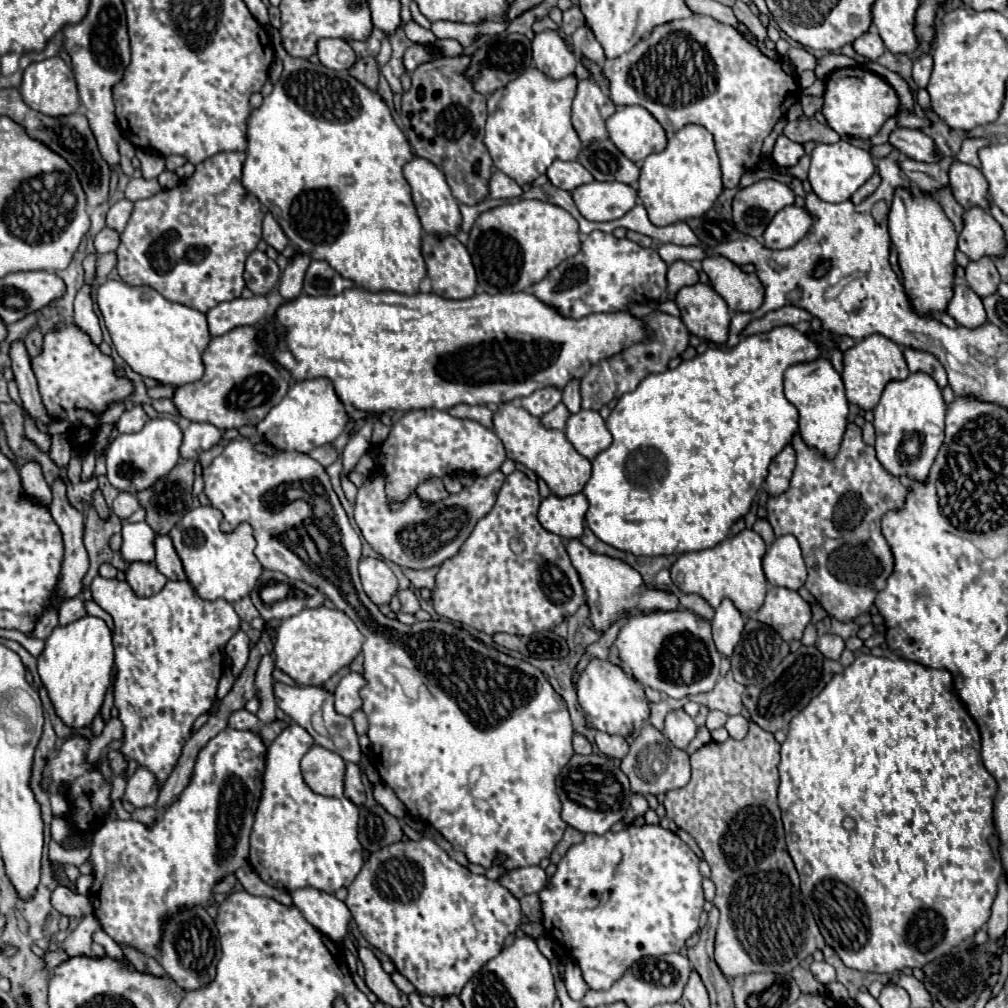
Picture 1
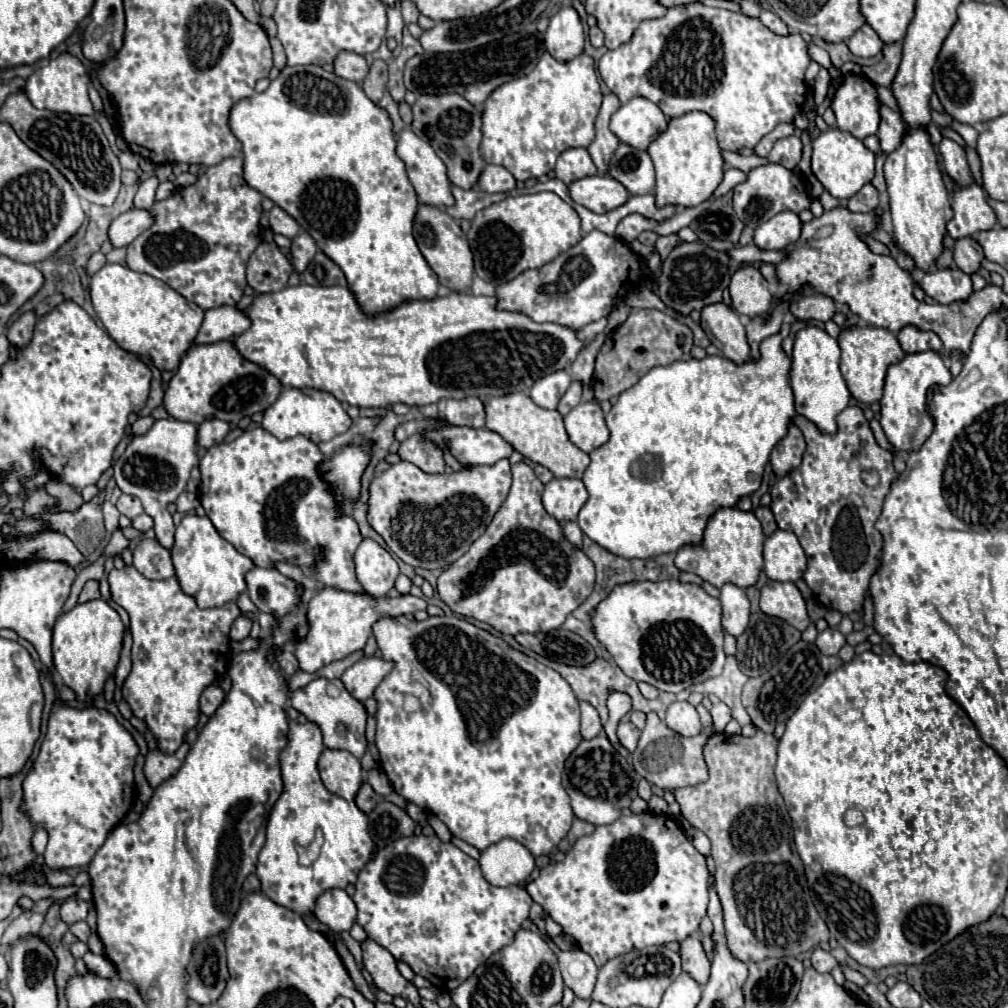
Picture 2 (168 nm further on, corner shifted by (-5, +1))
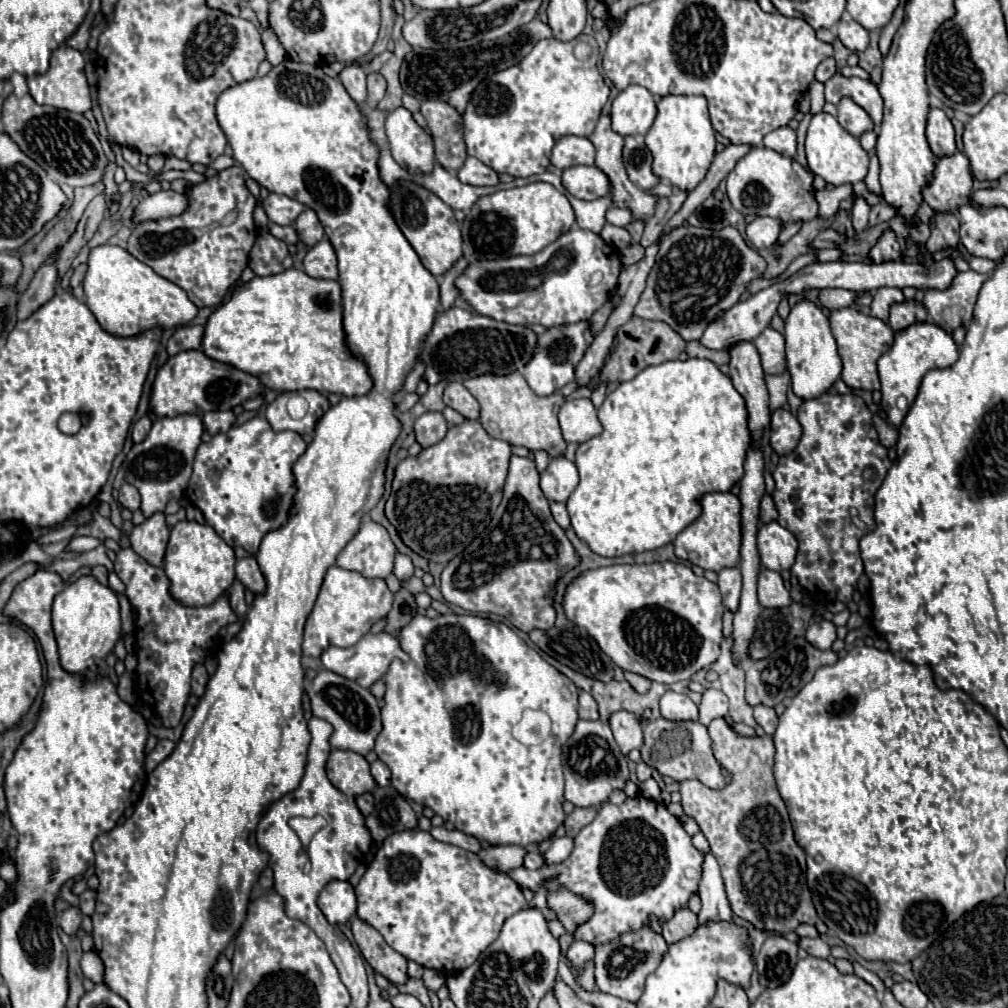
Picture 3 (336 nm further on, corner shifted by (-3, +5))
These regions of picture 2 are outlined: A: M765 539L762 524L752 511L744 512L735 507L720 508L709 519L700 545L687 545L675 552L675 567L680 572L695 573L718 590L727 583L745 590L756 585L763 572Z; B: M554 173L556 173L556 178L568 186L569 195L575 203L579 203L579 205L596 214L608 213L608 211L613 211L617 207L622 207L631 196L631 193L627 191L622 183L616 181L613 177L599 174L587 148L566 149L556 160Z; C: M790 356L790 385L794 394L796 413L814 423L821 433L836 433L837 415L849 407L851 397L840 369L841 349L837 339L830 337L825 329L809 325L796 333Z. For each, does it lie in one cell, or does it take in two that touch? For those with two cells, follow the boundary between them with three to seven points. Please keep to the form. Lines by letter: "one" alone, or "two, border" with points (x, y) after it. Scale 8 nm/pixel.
A: one
B: two, border (599, 174), (578, 178), (569, 186)
C: one

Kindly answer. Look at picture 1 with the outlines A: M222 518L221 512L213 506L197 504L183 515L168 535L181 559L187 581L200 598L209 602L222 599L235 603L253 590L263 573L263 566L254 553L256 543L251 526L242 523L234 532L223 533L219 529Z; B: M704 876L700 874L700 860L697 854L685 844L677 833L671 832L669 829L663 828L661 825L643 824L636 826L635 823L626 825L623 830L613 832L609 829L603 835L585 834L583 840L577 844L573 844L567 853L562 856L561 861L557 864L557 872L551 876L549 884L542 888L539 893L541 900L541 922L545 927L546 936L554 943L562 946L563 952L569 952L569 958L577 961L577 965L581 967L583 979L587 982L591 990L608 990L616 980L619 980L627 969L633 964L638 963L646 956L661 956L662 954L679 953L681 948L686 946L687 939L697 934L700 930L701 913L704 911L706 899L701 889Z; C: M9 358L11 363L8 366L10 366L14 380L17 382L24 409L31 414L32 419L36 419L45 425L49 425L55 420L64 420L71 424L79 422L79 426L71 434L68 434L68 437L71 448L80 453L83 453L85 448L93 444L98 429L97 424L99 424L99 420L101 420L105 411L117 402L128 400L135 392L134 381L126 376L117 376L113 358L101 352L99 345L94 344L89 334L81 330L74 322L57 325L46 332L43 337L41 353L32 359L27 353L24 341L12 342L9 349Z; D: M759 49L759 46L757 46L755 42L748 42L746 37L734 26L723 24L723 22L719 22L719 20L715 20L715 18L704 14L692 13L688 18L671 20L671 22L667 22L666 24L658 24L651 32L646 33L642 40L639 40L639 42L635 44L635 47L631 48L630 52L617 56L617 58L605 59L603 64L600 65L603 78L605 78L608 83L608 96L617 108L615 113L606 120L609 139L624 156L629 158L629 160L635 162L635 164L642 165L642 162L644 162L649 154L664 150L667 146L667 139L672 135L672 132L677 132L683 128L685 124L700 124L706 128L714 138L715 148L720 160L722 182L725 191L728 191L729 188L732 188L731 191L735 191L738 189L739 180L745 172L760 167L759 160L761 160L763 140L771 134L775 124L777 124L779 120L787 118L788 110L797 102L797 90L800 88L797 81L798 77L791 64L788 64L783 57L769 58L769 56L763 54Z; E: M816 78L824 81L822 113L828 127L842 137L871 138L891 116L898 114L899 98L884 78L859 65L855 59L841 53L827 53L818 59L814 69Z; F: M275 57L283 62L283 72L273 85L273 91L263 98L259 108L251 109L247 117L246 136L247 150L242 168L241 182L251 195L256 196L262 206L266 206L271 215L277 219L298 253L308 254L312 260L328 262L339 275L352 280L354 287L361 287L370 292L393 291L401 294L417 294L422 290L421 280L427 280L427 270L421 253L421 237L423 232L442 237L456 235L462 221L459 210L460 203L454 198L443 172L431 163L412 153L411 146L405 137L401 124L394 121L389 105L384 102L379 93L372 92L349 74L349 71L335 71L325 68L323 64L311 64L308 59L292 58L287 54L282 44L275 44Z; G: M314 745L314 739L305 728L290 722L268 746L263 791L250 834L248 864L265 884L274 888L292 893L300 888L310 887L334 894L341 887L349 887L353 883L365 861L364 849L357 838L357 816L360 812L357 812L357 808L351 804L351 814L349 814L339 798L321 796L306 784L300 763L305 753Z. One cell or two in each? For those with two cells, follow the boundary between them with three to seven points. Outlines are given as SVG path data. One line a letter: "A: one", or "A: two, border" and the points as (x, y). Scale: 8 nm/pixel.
A: one
B: one
C: two, border (31, 359), (30, 364), (36, 380), (40, 402), (46, 414), (53, 421)
D: two, border (617, 108), (624, 104), (642, 105), (669, 135)
E: two, border (858, 64), (835, 69), (823, 80)
F: two, border (413, 153), (402, 166), (402, 173), (410, 187), (411, 199), (418, 220), (424, 230)
G: one

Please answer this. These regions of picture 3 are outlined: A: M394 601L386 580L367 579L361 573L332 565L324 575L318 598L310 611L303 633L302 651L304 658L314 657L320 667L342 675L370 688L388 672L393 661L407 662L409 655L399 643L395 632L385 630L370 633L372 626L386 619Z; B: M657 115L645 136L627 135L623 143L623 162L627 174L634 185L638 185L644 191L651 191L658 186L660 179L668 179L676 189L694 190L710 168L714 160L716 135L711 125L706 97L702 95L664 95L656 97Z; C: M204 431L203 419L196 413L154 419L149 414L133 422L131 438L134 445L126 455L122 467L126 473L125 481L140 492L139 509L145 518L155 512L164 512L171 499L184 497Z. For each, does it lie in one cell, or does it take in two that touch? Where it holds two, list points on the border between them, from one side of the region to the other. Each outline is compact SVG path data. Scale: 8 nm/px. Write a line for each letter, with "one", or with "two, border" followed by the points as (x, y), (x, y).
A: two, border (369, 632), (366, 632), (350, 646), (340, 647), (330, 644), (318, 656), (317, 660)
B: two, border (642, 137), (652, 157), (652, 171), (660, 178)
C: two, border (153, 419), (147, 435), (140, 442), (134, 444)

